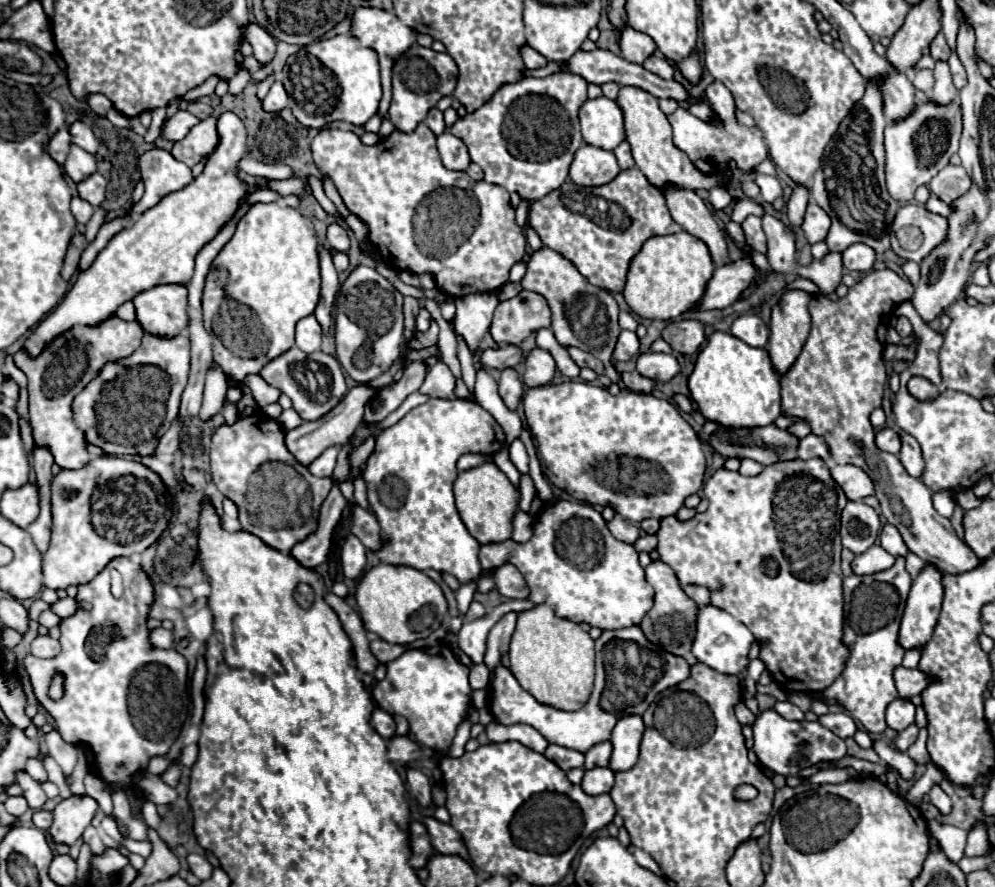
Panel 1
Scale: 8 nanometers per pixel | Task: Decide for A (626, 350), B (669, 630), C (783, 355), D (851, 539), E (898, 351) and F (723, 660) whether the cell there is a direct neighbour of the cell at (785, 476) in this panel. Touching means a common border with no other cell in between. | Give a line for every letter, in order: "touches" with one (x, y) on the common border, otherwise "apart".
A: apart
B: touches (672, 570)
C: apart
D: touches (839, 523)
E: apart
F: touches (736, 618)

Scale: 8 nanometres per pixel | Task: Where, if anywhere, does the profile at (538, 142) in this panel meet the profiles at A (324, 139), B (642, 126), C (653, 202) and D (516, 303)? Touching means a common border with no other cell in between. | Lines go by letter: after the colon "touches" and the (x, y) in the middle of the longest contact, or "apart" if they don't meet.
A: touches (497, 184)
B: apart
C: touches (550, 191)
D: apart

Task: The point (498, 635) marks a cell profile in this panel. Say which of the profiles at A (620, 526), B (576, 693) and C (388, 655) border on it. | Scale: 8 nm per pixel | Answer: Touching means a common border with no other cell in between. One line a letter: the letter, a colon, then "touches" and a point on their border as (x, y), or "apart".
A: apart
B: touches (512, 633)
C: apart

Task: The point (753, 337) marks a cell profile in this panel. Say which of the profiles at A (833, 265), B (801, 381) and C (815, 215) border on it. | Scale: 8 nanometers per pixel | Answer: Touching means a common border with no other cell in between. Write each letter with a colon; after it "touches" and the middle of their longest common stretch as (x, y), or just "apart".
A: apart
B: apart
C: apart

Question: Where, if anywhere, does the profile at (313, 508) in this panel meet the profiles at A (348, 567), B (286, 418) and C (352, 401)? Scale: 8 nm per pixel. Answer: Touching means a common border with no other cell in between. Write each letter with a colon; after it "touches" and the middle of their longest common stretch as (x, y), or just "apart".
A: apart
B: touches (280, 425)
C: touches (291, 452)

